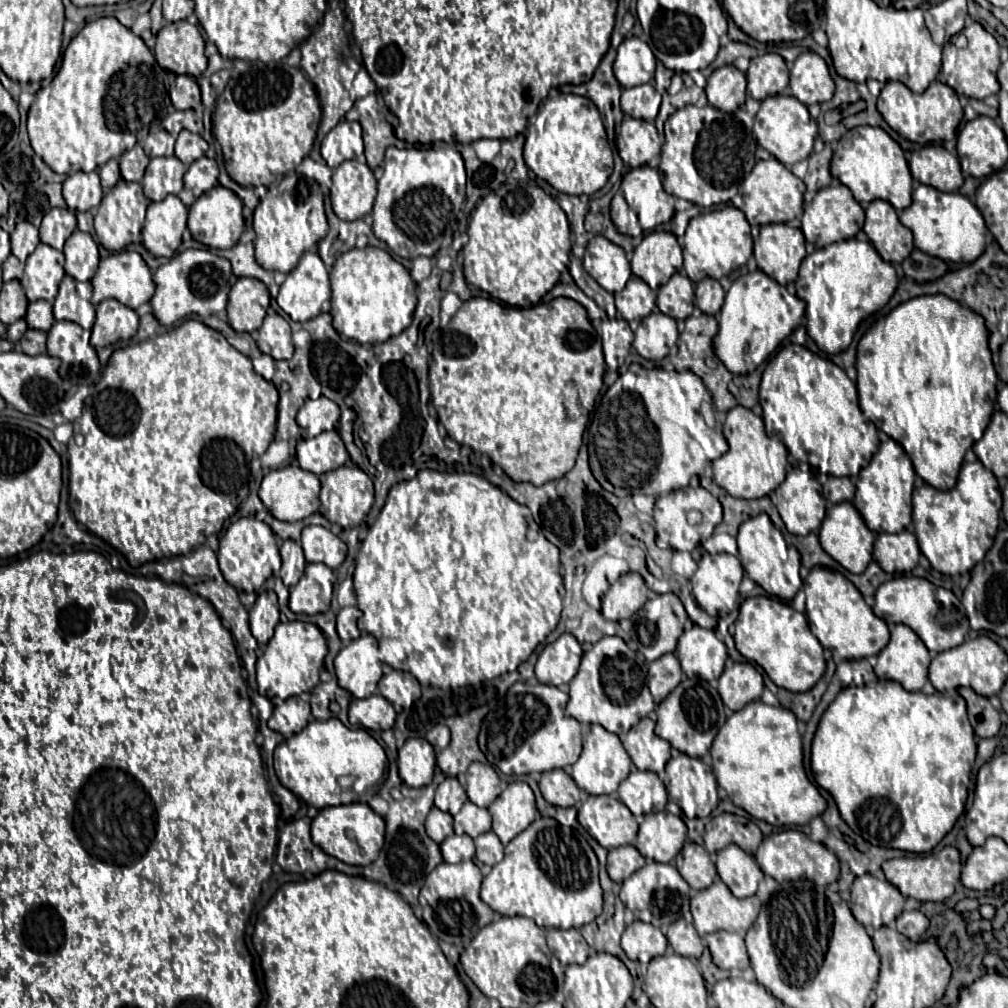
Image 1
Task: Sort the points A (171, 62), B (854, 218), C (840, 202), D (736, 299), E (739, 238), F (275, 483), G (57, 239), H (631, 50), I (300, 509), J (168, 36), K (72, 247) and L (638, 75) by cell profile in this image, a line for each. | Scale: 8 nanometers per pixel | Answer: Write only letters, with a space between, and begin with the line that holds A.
A J
B C
D
E
F I
G
H L
K

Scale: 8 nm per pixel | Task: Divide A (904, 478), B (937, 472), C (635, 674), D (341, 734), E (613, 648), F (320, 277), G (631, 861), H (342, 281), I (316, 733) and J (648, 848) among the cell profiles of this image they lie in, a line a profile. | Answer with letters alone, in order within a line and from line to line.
A
B
C E
D I
F
G
H
J

